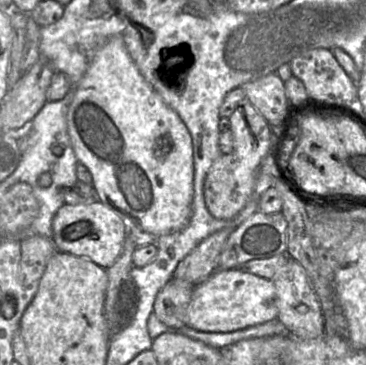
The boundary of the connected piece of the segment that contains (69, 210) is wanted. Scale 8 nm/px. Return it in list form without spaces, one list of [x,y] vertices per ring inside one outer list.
[[[94,198],[86,203],[65,203],[53,219],[53,240],[58,251],[90,259],[104,269],[110,268],[119,257],[129,225],[114,210]]]

